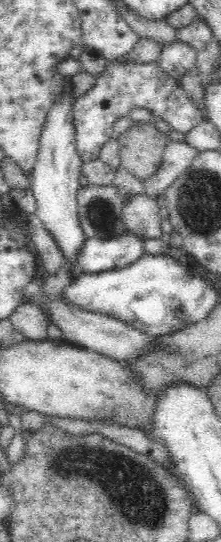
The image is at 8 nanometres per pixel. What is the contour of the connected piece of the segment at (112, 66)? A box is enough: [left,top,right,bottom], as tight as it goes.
[73,58,205,162]

